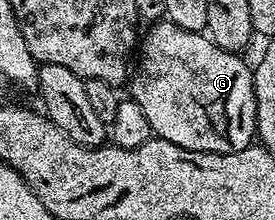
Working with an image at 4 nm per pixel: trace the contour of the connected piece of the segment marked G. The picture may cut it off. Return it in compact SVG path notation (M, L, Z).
M165 18L153 23L148 37L138 48L140 61L135 61L130 76L130 98L142 106L153 133L174 146L199 152L237 152L249 147L257 139L256 91L252 81L254 72L243 55L222 50L204 32L187 32L182 26Z

